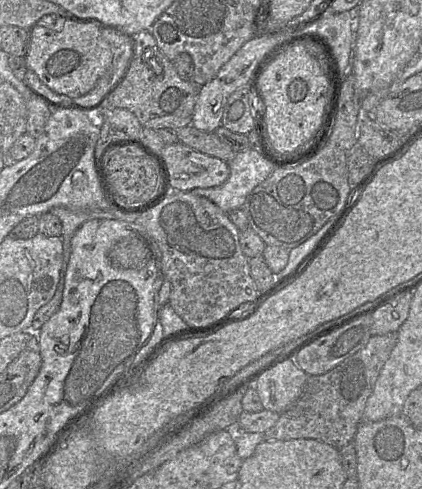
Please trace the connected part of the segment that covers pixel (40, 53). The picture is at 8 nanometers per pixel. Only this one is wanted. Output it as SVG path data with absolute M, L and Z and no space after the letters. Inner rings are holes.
M59 19L50 26L43 26L39 20L29 30L29 42L24 57L28 70L32 71L36 80L53 92L68 97L78 97L90 91L96 81L109 70L112 61L111 49L105 36L95 25L64 19Z

